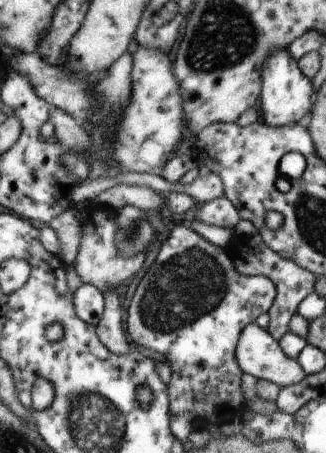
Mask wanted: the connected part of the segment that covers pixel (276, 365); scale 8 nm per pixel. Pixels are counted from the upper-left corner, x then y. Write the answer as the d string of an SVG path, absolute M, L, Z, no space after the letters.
M253 322L245 326L241 333L237 344L237 364L243 371L246 371L246 374L277 383L280 389L284 386L296 385L297 382L304 380L306 375L297 359L286 355L277 339L274 339L266 329L256 326Z

